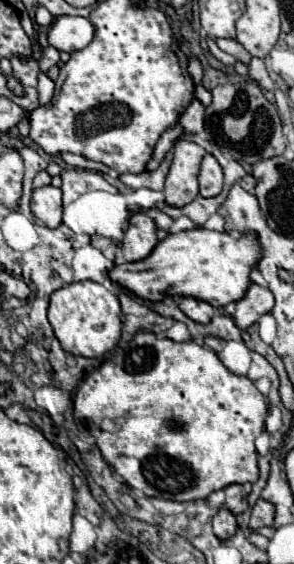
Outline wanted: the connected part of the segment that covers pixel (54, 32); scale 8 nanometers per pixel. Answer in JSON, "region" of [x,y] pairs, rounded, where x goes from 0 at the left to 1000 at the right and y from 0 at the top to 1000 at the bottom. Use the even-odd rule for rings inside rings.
{"region":[[[201,28],[180,35],[160,57],[167,82],[228,96],[289,85],[316,71],[316,64],[323,64],[316,43],[276,28]]]}

